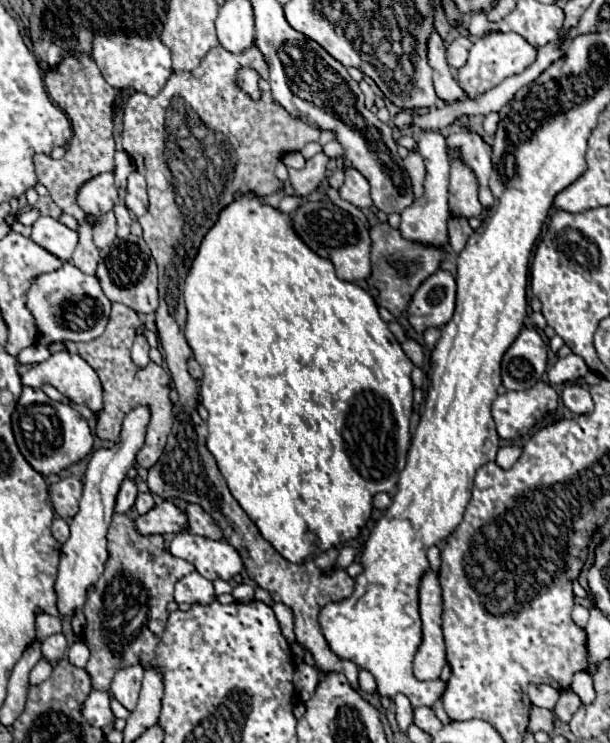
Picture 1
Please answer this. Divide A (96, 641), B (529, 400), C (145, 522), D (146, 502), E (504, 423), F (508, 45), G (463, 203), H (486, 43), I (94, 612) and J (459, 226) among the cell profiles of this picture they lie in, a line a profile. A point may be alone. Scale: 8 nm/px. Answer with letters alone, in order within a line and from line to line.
A I
B E
C
D
F H
G
J

